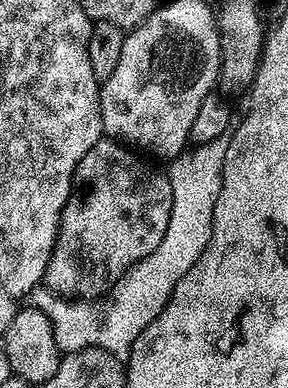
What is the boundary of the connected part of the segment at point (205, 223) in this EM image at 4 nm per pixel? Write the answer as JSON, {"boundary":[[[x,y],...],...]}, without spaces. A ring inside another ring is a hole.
{"boundary":[[[228,135],[214,137],[214,141],[189,146],[179,157],[171,160],[169,167],[172,168],[167,168],[166,174],[172,186],[172,212],[170,225],[166,225],[166,237],[162,237],[154,253],[135,263],[116,282],[103,300],[104,316],[101,319],[95,302],[77,301],[59,295],[57,291],[50,291],[43,285],[27,295],[27,306],[37,307],[46,313],[54,329],[54,341],[61,353],[80,351],[84,347],[107,347],[111,355],[127,357],[138,333],[142,333],[142,329],[146,329],[146,325],[150,325],[150,321],[162,313],[168,298],[174,293],[174,285],[178,285],[178,281],[190,273],[210,241],[214,205],[222,189],[222,169],[228,140]]]}

